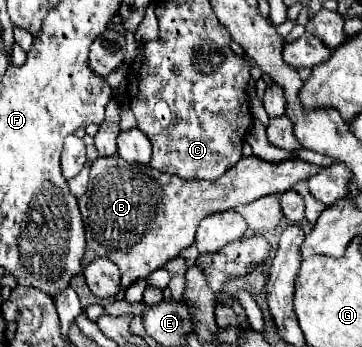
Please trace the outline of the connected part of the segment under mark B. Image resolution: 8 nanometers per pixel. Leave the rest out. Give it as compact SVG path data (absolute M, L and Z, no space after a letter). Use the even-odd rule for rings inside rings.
M250 155L242 157L240 163L230 167L220 179L186 181L156 171L150 165L142 167L118 157L100 157L90 167L90 173L98 175L90 175L88 191L78 199L86 229L86 253L90 259L106 257L122 267L122 287L126 289L136 279L162 269L190 247L194 243L196 225L204 217L252 203L264 195L280 195L292 189L294 183L314 175L318 169L320 167L300 159L268 163Z

